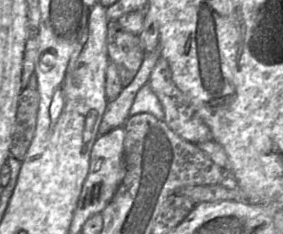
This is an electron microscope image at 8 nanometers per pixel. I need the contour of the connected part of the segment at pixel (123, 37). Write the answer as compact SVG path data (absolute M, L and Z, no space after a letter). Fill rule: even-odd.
M109 20L106 43L109 61L116 65L121 86L125 88L134 79L144 60L146 52L140 45L139 36L125 31L118 23L118 20Z

